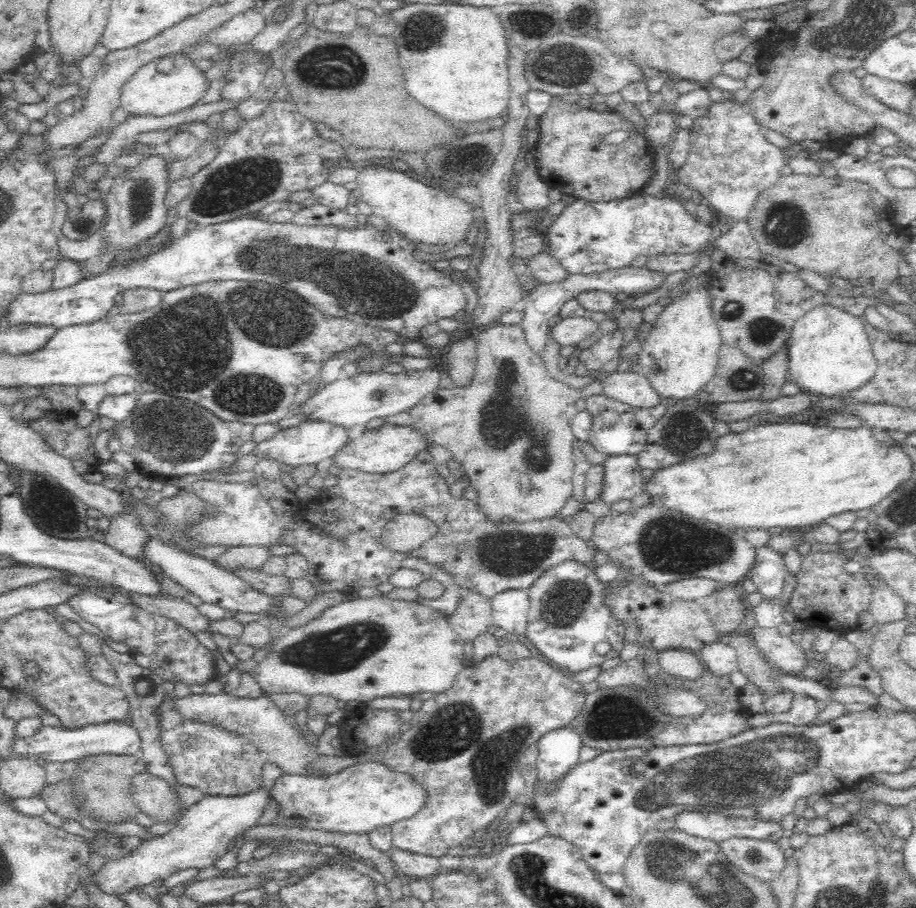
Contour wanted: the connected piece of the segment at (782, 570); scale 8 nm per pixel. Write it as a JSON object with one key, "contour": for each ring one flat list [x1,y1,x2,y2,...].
{"contour":[[768,545,756,547,754,564,747,575,757,587,756,598,779,600,784,590,786,572,787,566,778,553]]}

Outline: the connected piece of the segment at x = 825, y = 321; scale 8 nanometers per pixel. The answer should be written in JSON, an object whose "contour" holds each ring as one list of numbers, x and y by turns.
{"contour":[[828,302,806,312,794,323,793,333,786,347,788,379,795,382,801,390,814,394,834,394,834,392,854,390,854,388,866,384,874,376,877,368,876,355,869,335,865,331,862,317,852,316,850,312,840,310]]}

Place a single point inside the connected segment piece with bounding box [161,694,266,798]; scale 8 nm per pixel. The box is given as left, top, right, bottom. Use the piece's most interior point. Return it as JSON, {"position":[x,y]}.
{"position":[218,762]}

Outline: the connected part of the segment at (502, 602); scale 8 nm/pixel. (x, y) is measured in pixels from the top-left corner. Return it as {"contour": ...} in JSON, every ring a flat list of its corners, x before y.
{"contour":[[507,590,491,598,493,625,517,637,528,632,529,600,525,590]]}

